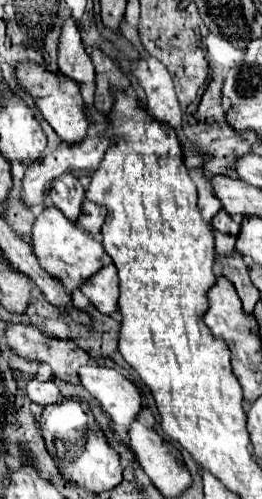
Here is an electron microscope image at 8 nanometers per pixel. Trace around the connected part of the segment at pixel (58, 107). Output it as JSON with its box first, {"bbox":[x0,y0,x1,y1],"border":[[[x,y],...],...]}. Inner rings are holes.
{"bbox":[17,63,89,145],"border":[[[19,63],[17,65],[17,81],[21,87],[33,97],[35,105],[39,107],[45,121],[53,127],[53,131],[69,145],[77,145],[83,141],[89,129],[89,117],[87,117],[87,105],[81,97],[79,83],[73,83],[73,79],[65,79],[63,75],[55,75],[51,71],[45,71],[39,63]]]}

